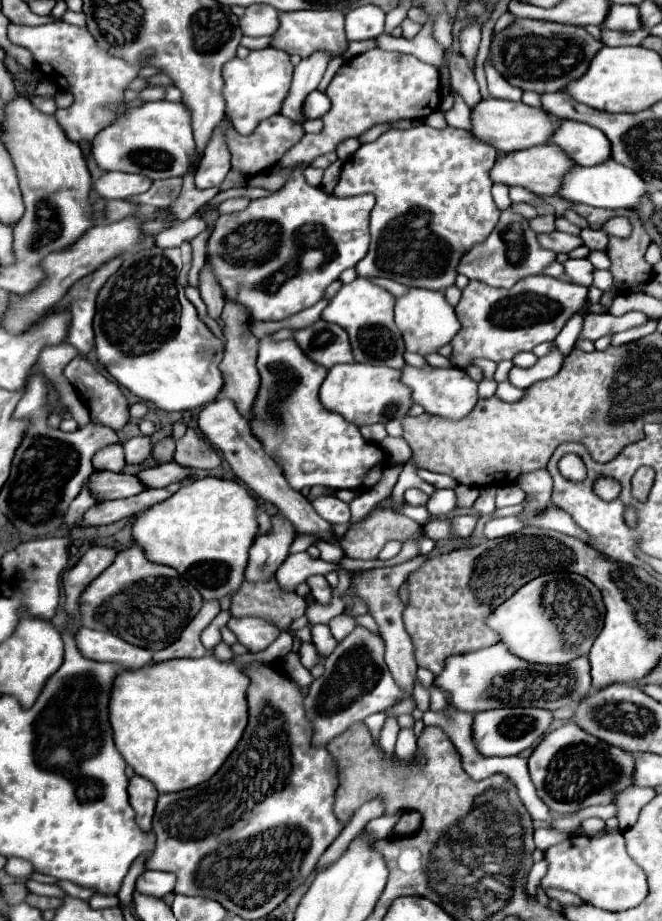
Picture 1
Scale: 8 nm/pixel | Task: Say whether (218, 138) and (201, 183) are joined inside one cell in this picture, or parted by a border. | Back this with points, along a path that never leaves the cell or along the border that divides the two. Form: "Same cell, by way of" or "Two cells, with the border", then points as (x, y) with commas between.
Same cell, by way of (201, 175)

